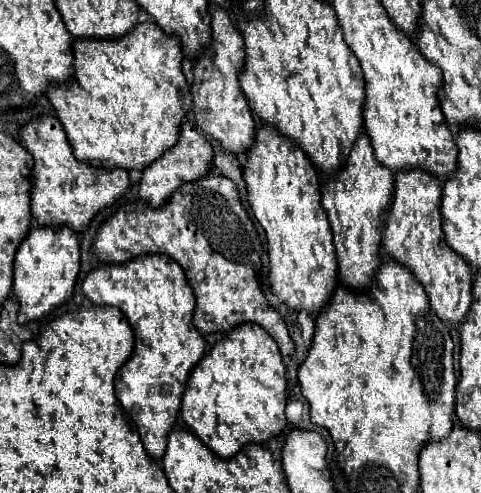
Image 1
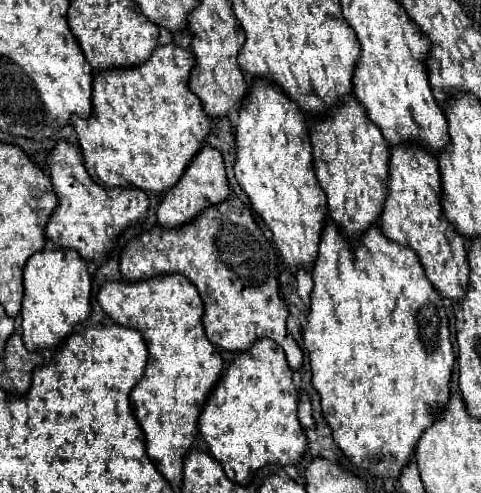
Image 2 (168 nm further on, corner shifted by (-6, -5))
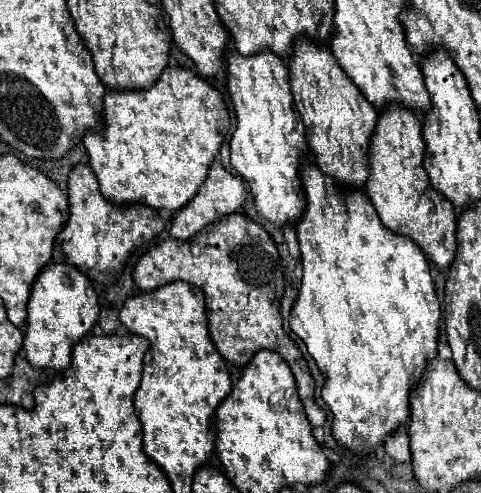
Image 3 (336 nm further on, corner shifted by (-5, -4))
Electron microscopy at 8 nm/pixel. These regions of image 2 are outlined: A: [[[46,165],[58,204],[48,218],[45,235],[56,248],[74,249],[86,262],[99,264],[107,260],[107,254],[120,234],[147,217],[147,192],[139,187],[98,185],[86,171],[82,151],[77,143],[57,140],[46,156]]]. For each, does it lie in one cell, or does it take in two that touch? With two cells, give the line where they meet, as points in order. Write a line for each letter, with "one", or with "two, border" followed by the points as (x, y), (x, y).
A: one

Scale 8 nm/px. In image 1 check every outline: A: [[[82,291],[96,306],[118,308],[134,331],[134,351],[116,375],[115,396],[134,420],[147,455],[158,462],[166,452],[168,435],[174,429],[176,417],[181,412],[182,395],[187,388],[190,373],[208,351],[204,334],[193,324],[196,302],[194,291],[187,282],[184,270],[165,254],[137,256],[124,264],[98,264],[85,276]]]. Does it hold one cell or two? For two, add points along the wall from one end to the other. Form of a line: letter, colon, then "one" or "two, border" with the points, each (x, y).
A: one

